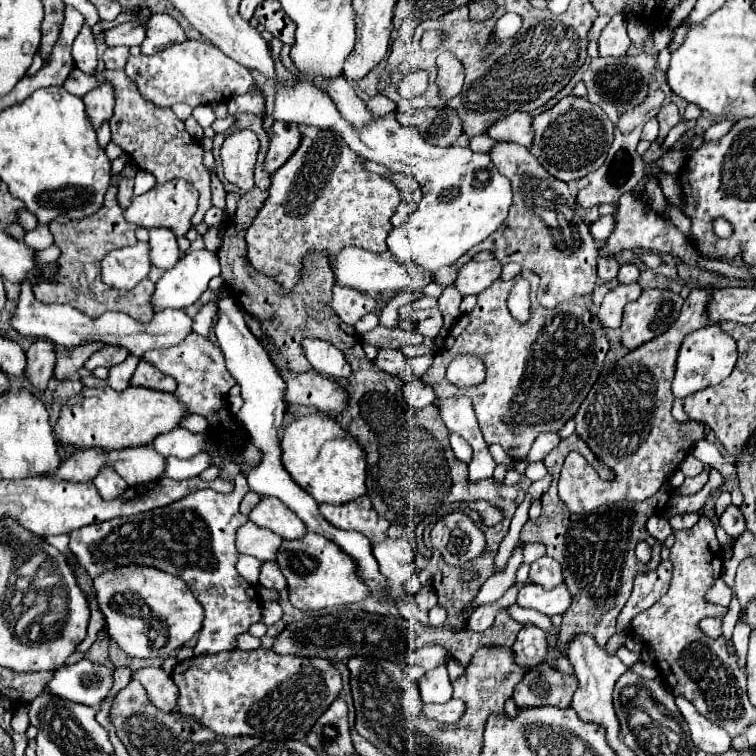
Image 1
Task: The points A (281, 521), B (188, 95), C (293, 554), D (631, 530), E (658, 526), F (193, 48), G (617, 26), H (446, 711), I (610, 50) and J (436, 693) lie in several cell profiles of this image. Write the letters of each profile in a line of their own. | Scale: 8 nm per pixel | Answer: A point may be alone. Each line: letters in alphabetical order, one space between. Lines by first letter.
A
B F
C
D
E
G I
H
J

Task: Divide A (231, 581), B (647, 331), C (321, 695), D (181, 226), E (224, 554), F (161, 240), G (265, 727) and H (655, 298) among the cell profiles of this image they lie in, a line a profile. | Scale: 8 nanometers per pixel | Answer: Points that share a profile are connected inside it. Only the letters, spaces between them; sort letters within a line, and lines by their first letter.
A E
B H
C G
D
F

